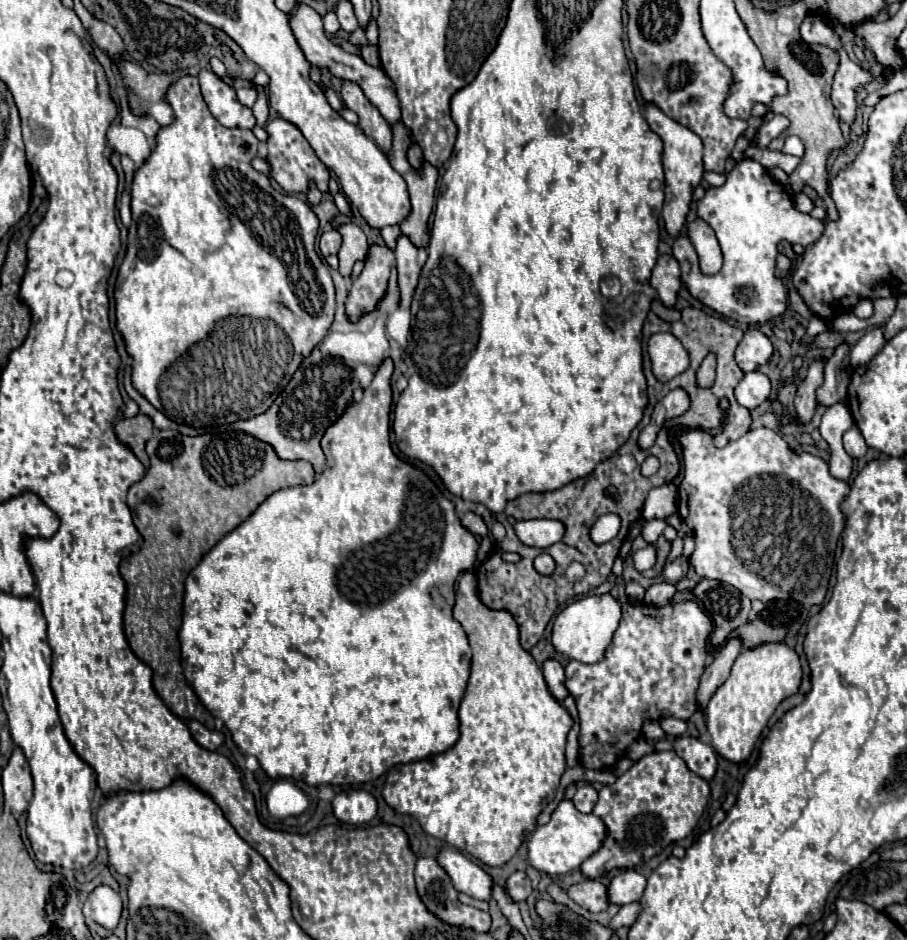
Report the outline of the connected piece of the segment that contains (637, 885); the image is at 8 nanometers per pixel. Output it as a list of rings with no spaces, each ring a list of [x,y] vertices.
[[[622,870],[608,884],[608,902],[624,906],[642,898],[646,888],[646,878],[636,870]]]

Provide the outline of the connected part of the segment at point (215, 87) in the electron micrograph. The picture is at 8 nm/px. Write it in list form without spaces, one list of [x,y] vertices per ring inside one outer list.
[[[202,70],[198,74],[202,96],[214,114],[214,118],[228,128],[252,128],[254,126],[254,114],[250,108],[242,106],[236,98],[236,92],[224,84],[214,72]]]

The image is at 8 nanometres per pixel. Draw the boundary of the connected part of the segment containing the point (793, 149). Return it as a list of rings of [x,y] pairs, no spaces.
[[[788,136],[782,152],[784,152],[784,154],[792,154],[792,156],[802,156],[802,154],[804,154],[804,144],[802,144],[800,138],[796,138],[796,136]]]

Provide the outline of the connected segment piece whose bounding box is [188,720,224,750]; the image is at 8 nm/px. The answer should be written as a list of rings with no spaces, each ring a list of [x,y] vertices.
[[[196,720],[188,722],[188,728],[190,728],[194,740],[196,740],[202,748],[206,748],[206,750],[216,750],[216,748],[222,744],[222,740],[224,740],[224,736],[222,736],[220,732],[208,730],[204,724],[200,724],[200,722],[196,722]]]

